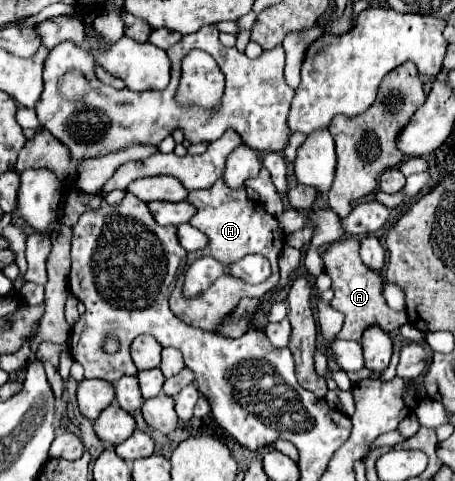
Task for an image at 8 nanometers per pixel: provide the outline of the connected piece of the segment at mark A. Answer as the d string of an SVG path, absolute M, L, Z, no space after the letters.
M340 239L332 243L324 253L324 267L332 279L332 289L334 289L334 299L330 301L330 305L336 311L342 311L344 315L344 327L338 333L338 339L360 341L364 329L370 325L380 325L386 333L390 333L394 329L400 329L404 323L408 323L408 317L404 311L396 311L388 307L384 297L380 295L380 277L364 269L358 249L360 249L358 239Z

